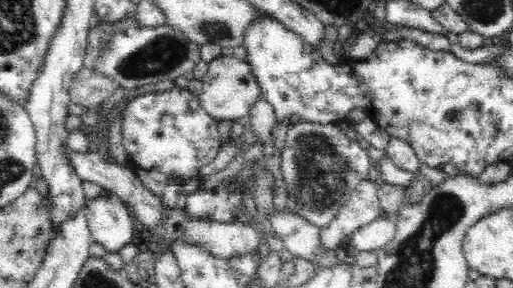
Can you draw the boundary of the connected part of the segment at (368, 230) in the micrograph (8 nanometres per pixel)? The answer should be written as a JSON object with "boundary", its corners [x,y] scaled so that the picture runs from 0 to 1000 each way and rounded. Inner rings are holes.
{"boundary":[[[743,750],[727,774],[717,774],[688,802],[671,847],[696,865],[696,872],[743,875],[749,851],[766,830],[772,795],[766,753]]]}

